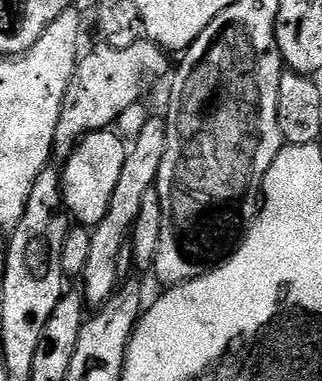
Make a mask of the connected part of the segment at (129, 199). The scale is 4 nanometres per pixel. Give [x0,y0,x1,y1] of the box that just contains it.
[82,118,168,308]

